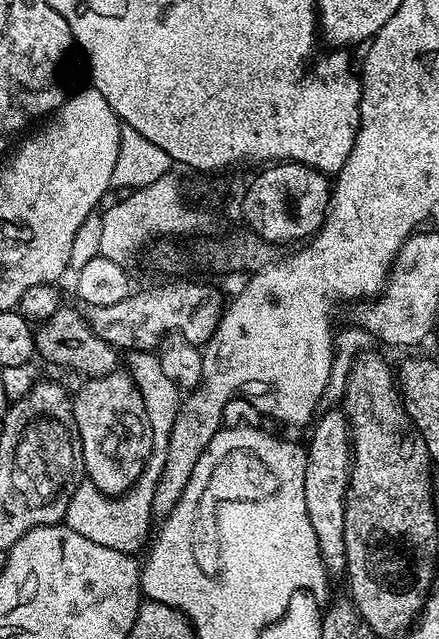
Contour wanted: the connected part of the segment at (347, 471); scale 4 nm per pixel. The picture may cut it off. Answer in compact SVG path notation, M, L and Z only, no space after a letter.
M336 410L322 416L315 421L311 429L312 441L306 444L308 457L305 468L306 514L310 516L310 523L314 526L322 562L327 571L334 574L334 572L343 573L348 567L344 533L344 499L348 480L352 476L352 427L348 425L348 417L343 411Z

